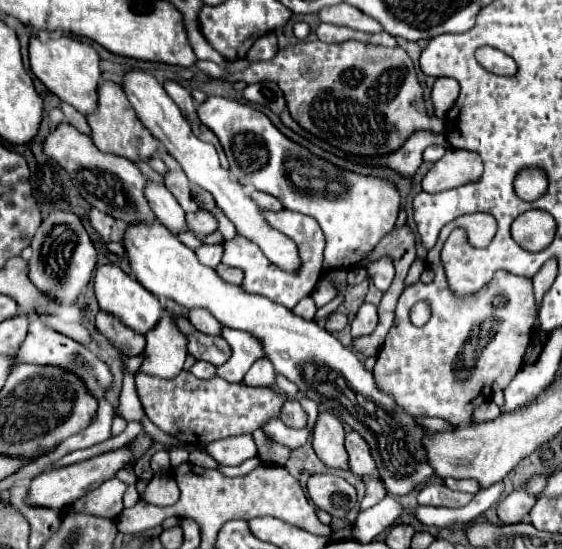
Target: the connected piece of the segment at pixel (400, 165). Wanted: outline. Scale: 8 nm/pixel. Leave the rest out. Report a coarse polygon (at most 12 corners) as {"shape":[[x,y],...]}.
{"shape":[[417,131],[401,149],[385,155],[381,167],[411,179],[425,147],[447,143],[445,135]]}

